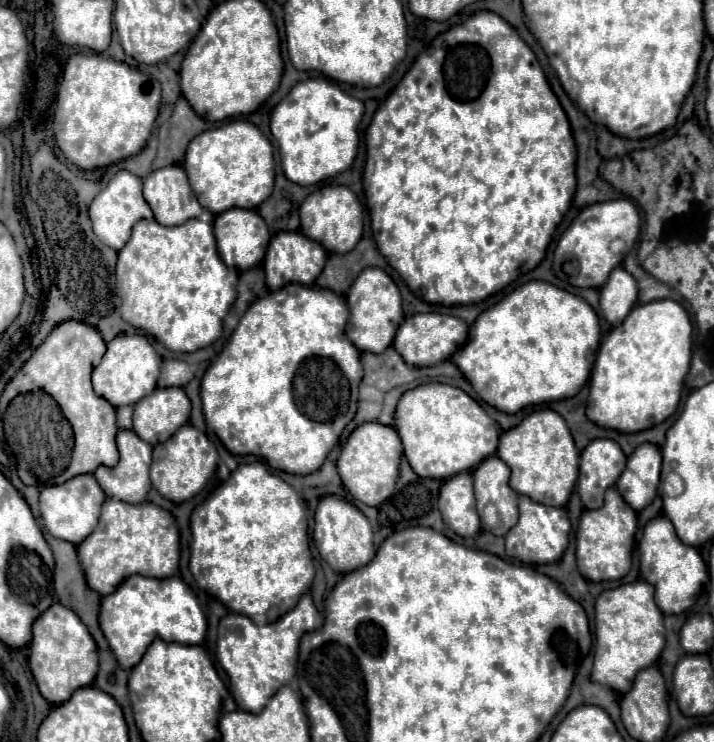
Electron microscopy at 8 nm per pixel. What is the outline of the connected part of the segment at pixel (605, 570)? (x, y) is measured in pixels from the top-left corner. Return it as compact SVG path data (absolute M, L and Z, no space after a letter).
M608 488L604 506L598 510L584 510L576 534L576 564L578 572L592 582L620 580L630 570L630 556L635 545L636 512L624 504L616 488Z

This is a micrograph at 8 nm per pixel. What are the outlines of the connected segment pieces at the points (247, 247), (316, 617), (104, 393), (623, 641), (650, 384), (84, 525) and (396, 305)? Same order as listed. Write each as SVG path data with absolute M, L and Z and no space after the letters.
M230 208L228 212L218 214L214 220L214 236L218 242L218 252L226 262L226 266L236 268L240 272L250 270L264 260L264 252L270 240L270 232L260 214L256 210L246 210L246 208Z
M306 592L290 612L286 612L272 624L258 626L248 616L234 612L226 614L220 620L216 658L230 678L232 696L240 710L260 712L274 696L274 692L292 680L296 672L298 642L302 634L318 630L322 624L323 617L314 606L310 592Z
M120 334L108 342L108 350L102 362L92 372L92 384L98 396L106 398L112 406L118 408L126 404L136 404L140 398L148 396L156 388L158 374L160 374L160 356L150 346L148 338L140 334L134 336Z
M646 580L606 590L596 600L596 654L592 680L626 694L638 670L654 666L664 648L664 620Z
M674 300L636 304L598 350L590 376L586 416L598 426L620 432L640 432L662 424L680 402L680 390L692 356L690 336L690 318Z
M92 474L74 476L72 480L60 484L60 486L46 486L40 492L40 516L44 528L60 540L80 544L98 524L100 506L106 500L102 488L98 486L96 478Z
M366 268L354 280L352 288L346 294L346 304L350 310L348 318L348 338L362 352L384 352L396 334L396 328L402 320L402 298L394 280L380 268Z

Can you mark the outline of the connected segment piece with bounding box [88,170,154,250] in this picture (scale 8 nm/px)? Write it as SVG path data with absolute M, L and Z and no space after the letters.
M120 170L112 176L106 188L100 194L96 194L96 200L92 200L88 214L90 214L92 230L96 232L96 236L100 236L100 240L104 240L104 244L108 244L114 250L120 250L128 242L130 230L138 220L154 218L148 202L142 196L142 178L134 176L128 170Z

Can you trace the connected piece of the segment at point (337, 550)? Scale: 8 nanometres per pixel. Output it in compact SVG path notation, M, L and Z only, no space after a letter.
M324 496L316 508L316 526L314 526L314 546L320 556L336 572L352 572L360 566L366 566L374 558L372 526L368 518L350 502L340 496Z

